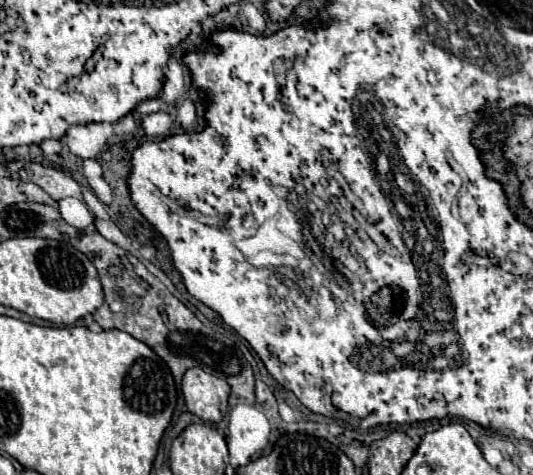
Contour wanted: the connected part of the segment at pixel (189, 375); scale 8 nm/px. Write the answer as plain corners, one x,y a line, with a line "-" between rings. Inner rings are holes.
189,368
183,376
185,406
191,414
205,422
217,424
223,420
227,412
229,392
231,386
225,380
207,374
201,368

